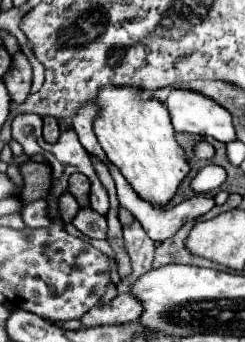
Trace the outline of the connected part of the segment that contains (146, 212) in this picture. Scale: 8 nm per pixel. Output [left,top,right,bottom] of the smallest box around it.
[108,163,214,241]

